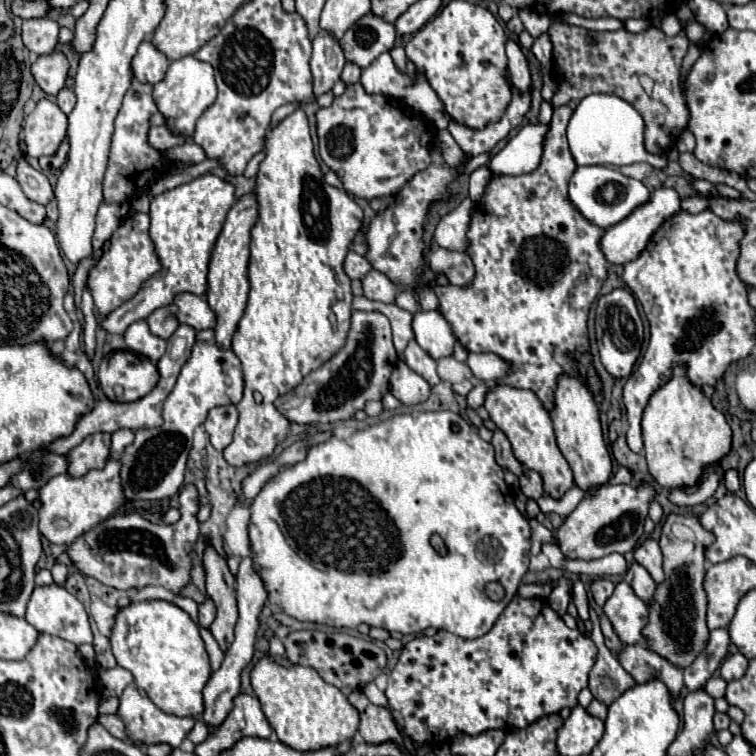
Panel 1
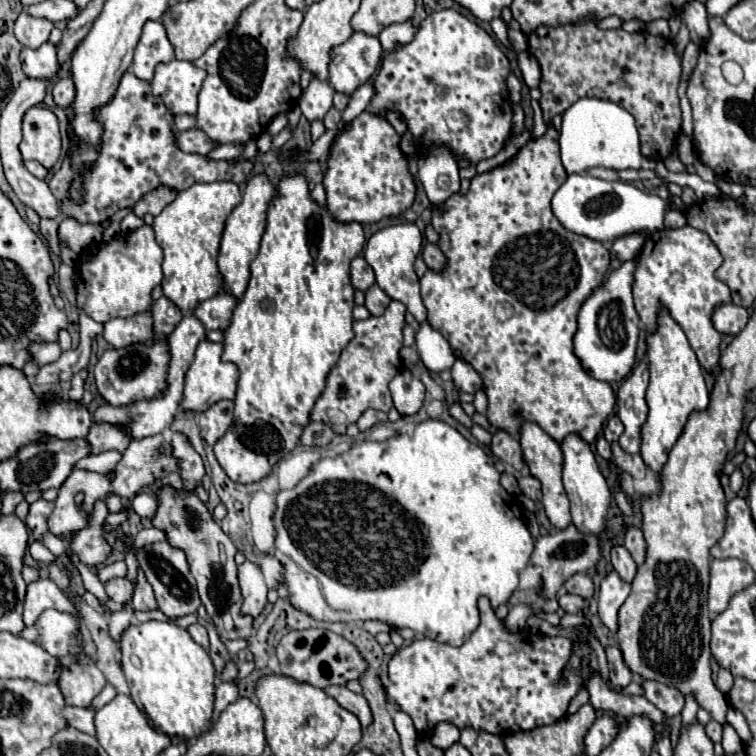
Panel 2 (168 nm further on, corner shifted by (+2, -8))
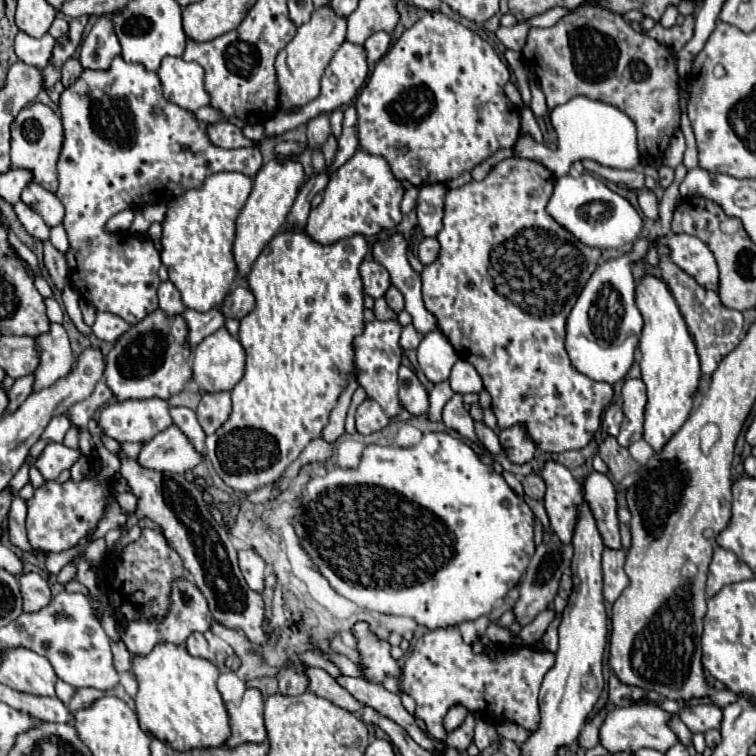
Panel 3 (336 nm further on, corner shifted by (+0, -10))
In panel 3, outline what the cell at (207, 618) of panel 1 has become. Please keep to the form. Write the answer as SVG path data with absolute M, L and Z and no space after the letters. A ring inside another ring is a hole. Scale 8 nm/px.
M192 634L188 640L186 640L186 650L190 656L198 656L198 658L206 658L210 662L216 660L216 656L210 652L208 648L208 642L202 634Z

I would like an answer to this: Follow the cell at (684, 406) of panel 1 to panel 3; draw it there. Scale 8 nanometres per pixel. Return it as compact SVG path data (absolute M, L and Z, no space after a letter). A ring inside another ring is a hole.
M642 274L636 280L634 296L636 306L644 318L644 330L640 336L640 372L648 394L644 408L644 440L658 452L688 418L692 394L698 390L700 382L700 362L694 342L686 330L686 322L666 282L652 274Z

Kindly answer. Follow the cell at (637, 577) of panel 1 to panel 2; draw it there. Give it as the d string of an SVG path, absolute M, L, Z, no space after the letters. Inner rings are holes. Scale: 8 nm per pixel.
M614 546L612 548L612 566L614 566L614 570L620 574L620 578L624 582L630 584L636 578L638 566L632 560L632 556L628 556L628 550L624 546Z

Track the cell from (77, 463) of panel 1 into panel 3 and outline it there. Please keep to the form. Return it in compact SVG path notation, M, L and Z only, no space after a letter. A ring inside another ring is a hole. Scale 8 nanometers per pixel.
M162 398L124 400L102 408L100 428L118 442L148 442L172 424L168 402Z

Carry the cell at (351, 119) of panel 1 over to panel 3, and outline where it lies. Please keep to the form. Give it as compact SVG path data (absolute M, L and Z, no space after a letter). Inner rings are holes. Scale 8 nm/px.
M356 150L356 154L334 172L324 190L324 200L310 212L304 232L318 244L334 244L354 234L374 236L400 224L402 196L404 188L394 178L394 174L390 174L390 166L386 166L386 160Z

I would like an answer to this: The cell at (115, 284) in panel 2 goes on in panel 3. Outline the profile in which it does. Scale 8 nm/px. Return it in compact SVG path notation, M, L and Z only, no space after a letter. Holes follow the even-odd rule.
M114 56L108 70L82 70L78 80L60 94L58 106L64 124L64 146L58 160L60 186L56 196L66 208L64 228L70 242L66 252L70 280L78 292L94 304L96 310L106 310L120 316L128 324L138 324L146 314L158 308L156 290L160 284L160 254L150 238L108 234L104 230L108 218L120 210L142 206L146 200L170 200L190 188L200 188L206 176L214 172L242 172L254 178L262 166L262 154L258 148L226 150L214 146L208 138L206 122L200 122L194 112L176 106L162 96L160 78L156 72L148 72L142 64L126 64L122 56Z

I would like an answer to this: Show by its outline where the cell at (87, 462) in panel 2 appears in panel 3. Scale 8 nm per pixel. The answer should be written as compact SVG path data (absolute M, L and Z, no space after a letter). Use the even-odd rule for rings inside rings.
M50 442L36 458L34 466L40 470L44 480L56 480L62 470L68 470L80 456L80 450L72 450L60 442Z

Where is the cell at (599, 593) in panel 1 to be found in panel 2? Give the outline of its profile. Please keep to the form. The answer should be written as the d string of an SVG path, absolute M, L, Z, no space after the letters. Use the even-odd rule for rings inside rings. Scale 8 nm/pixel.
M574 574L574 576L566 582L566 590L568 590L570 594L578 594L578 596L590 600L590 598L594 596L594 582L592 582L592 578L586 576L586 574Z

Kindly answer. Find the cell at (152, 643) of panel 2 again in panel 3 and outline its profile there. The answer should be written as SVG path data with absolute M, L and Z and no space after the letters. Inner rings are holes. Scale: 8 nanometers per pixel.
M164 642L156 644L146 656L134 656L132 670L138 680L136 714L144 732L152 734L176 752L218 748L228 740L230 718L216 688L220 670L212 662L190 656L184 646Z

